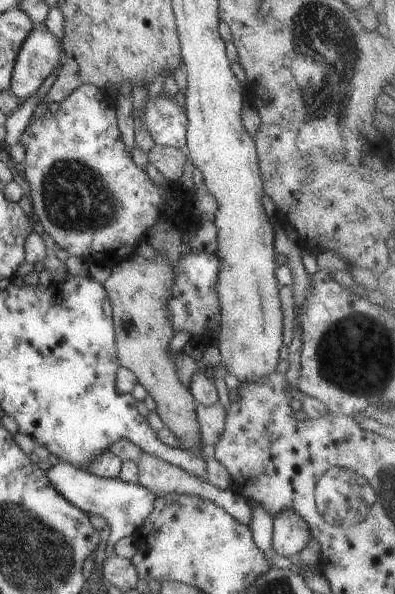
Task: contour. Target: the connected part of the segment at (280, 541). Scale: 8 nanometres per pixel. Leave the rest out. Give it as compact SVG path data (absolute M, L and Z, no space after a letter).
M281 511L273 521L272 547L280 557L292 557L312 537L307 521L295 511Z

